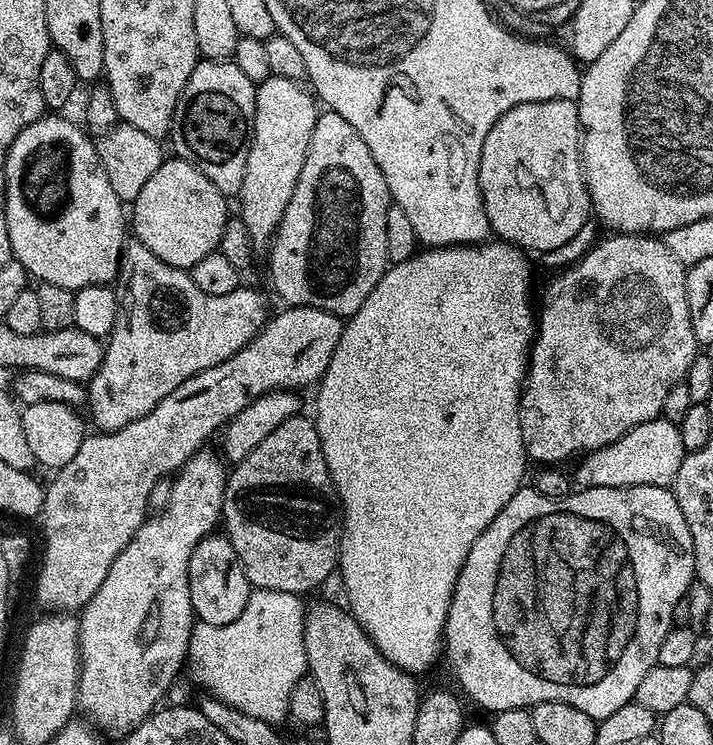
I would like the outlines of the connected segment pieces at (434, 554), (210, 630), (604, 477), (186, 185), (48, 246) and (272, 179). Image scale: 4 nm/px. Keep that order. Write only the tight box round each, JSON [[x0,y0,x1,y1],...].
[[314,242,538,674],[188,588,308,726],[574,418,685,489],[130,158,229,270],[2,114,126,290],[238,75,317,245]]

